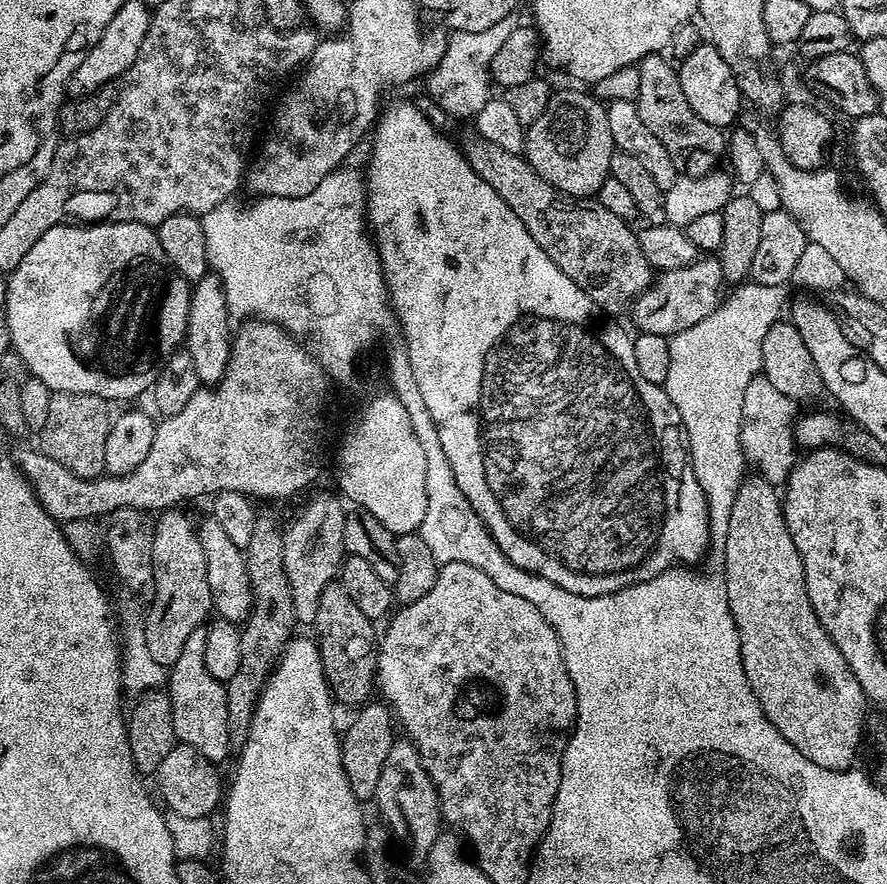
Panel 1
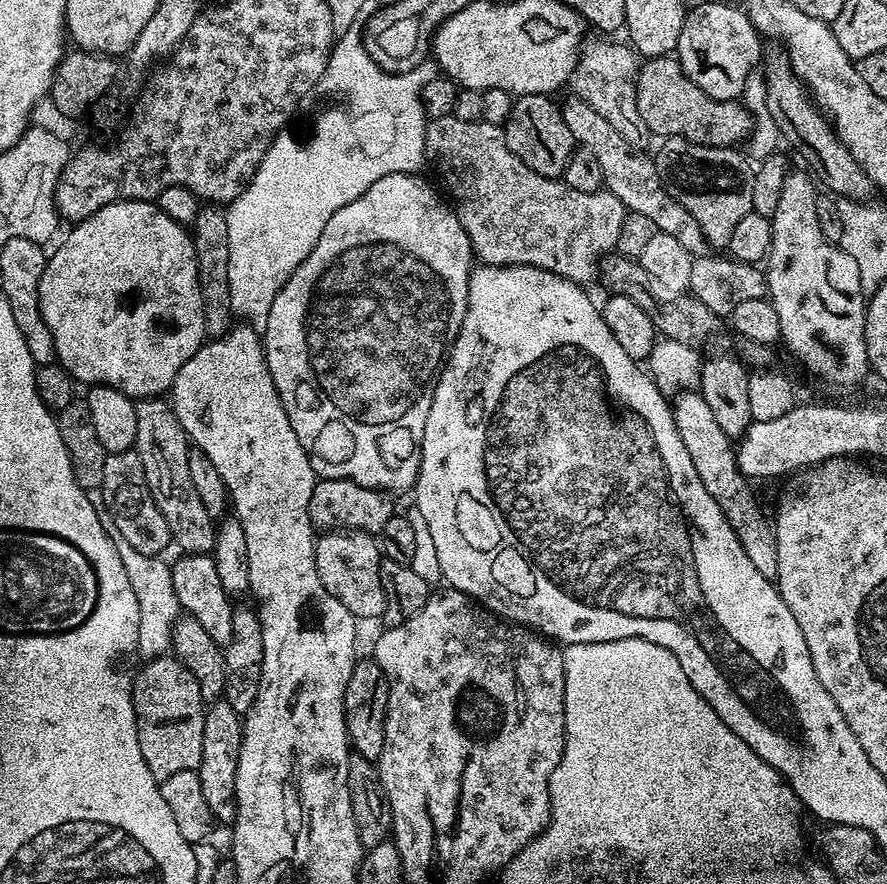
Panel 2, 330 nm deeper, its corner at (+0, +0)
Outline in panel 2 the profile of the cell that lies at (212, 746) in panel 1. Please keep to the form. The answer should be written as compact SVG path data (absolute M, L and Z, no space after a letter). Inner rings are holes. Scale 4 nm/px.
M217 698L207 705L202 726L202 762L199 766L202 794L206 797L206 806L210 806L213 821L231 825L236 818L236 775L238 774L238 758L240 757L240 743L244 737L242 716L236 713L223 698Z

